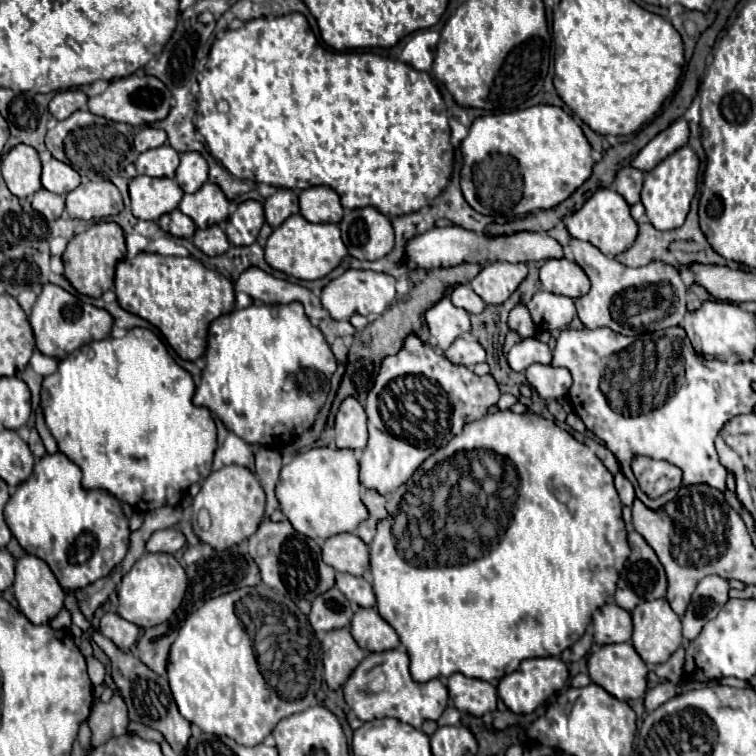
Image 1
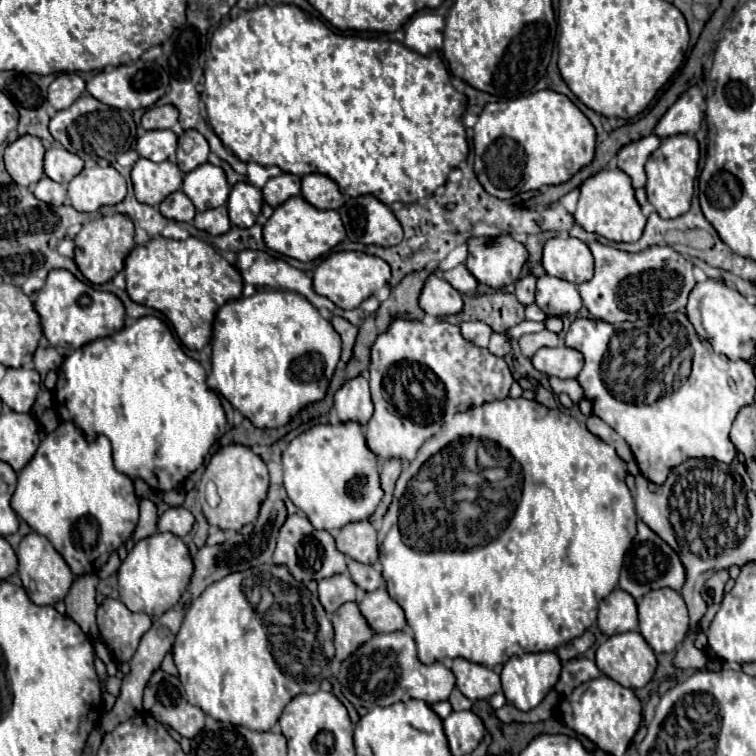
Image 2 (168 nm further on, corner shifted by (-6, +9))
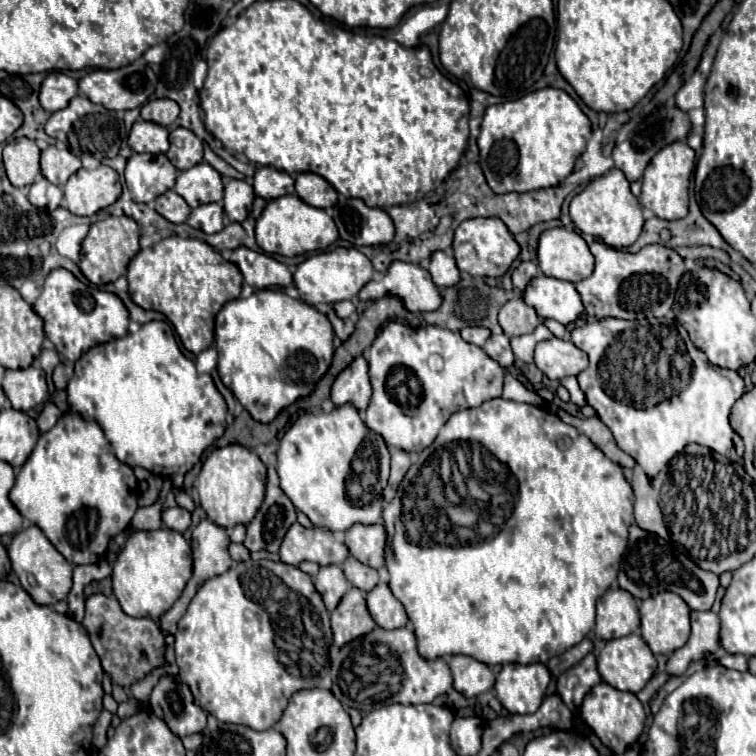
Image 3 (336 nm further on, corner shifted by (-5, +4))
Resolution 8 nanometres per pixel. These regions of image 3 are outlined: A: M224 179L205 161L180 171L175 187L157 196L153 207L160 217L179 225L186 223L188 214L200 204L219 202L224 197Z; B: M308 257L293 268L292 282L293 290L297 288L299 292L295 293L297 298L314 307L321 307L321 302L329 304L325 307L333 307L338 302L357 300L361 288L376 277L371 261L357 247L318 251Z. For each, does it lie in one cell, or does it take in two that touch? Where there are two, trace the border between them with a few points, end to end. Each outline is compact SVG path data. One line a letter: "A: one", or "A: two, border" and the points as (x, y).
A: two, border (174, 188), (183, 199), (191, 209)
B: one

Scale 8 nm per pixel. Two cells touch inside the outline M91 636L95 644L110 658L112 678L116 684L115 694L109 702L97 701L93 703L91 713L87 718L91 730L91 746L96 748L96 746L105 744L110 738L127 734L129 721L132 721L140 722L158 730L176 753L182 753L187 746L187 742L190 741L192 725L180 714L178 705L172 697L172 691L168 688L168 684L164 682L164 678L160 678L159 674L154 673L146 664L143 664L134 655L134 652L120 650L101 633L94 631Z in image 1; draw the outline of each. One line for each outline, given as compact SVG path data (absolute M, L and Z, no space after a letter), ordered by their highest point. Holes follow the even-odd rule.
M94 631L91 636L95 644L110 658L112 678L116 684L115 691L119 692L123 696L123 701L126 702L129 721L140 722L154 730L158 730L176 753L182 753L185 746L187 746L187 742L190 741L192 725L180 714L178 705L174 697L172 697L172 691L168 688L168 684L164 682L164 678L160 678L159 674L154 673L146 664L143 664L134 655L134 652L120 650L109 638L105 638L101 633Z
M115 691L109 702L93 703L87 722L91 730L93 748L105 744L110 738L127 734L129 713L127 713L127 705L123 701L123 696Z

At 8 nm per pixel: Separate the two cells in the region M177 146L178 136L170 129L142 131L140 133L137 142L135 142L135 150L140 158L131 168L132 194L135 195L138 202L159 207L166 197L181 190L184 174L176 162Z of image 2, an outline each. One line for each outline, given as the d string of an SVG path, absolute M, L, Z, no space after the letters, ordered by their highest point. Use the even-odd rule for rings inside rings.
M170 129L142 131L135 142L135 150L140 158L156 163L175 162L177 146L178 136Z
M139 158L131 168L132 194L142 204L159 207L160 203L181 190L184 174L177 162L156 163Z

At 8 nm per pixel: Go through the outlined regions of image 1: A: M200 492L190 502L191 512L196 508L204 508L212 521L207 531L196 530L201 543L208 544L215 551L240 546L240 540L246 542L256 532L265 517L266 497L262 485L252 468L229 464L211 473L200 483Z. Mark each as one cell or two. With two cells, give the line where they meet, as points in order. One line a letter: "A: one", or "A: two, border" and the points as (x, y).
A: one

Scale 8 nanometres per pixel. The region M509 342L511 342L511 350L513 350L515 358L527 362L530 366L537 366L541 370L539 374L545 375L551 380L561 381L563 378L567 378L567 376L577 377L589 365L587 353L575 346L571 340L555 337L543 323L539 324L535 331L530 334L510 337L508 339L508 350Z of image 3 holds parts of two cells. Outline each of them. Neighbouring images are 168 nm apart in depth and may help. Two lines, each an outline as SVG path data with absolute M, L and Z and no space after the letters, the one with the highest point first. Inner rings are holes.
M541 323L535 331L530 334L524 334L523 336L510 337L508 339L508 350L509 342L511 342L511 350L515 354L515 358L527 362L527 364L533 365L534 363L534 351L537 344L543 340L547 340L554 336L546 326Z
M551 336L551 338L539 342L535 347L533 366L537 366L541 370L539 374L545 375L551 380L561 381L567 376L577 377L588 365L589 358L587 353L575 346L571 340L563 340L562 338Z

